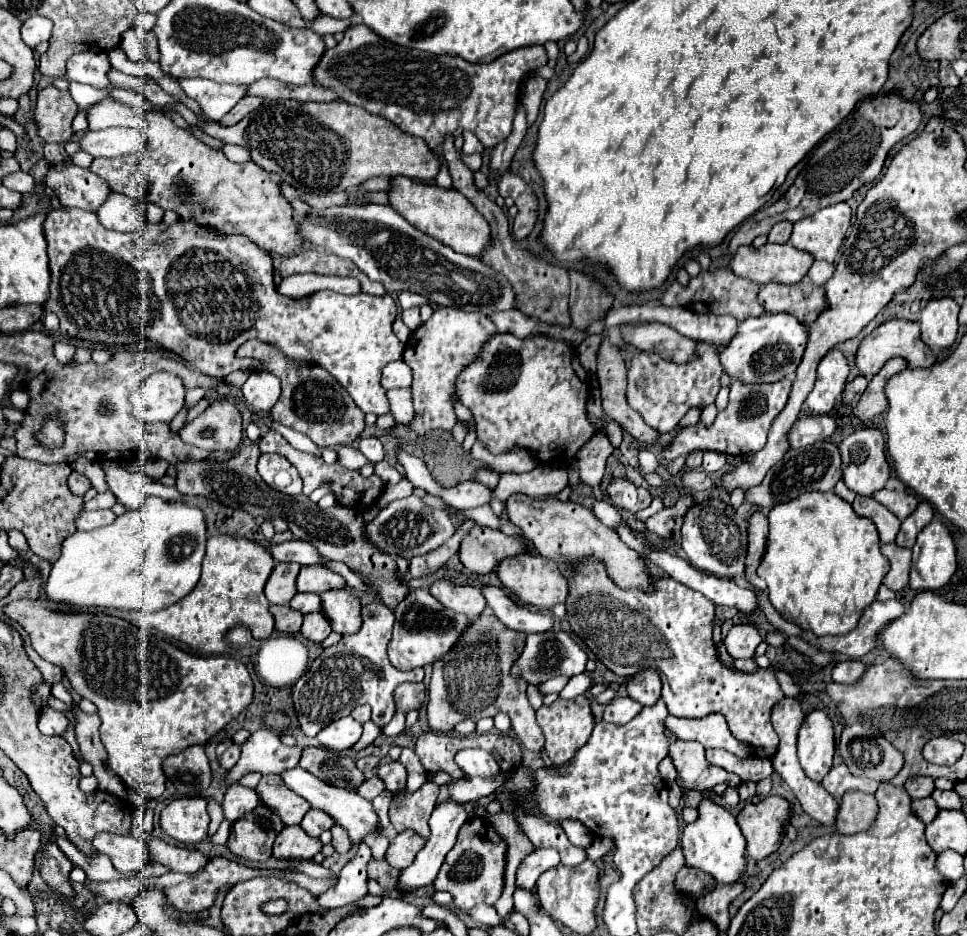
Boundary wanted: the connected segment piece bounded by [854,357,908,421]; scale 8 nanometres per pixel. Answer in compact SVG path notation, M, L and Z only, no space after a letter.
M900 357L890 359L868 383L868 389L864 391L862 399L858 401L858 405L854 407L854 415L862 421L870 421L872 417L884 413L888 409L888 397L884 395L884 385L888 383L888 379L900 371L904 371L908 367L908 363Z

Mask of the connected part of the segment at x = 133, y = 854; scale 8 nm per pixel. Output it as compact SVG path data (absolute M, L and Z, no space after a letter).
M96 833L92 839L92 847L96 853L108 855L114 867L122 873L142 871L148 865L148 847L130 835L114 835L114 833Z

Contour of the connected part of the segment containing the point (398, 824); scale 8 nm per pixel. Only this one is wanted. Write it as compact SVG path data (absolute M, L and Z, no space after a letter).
M426 781L416 793L408 795L404 801L392 801L390 821L398 833L412 829L426 841L430 836L428 821L434 811L439 794L439 786L434 781Z

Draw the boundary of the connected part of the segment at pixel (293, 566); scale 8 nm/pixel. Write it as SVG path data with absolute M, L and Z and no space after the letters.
M278 563L264 587L266 599L276 605L286 605L298 593L296 591L298 571L300 563Z

